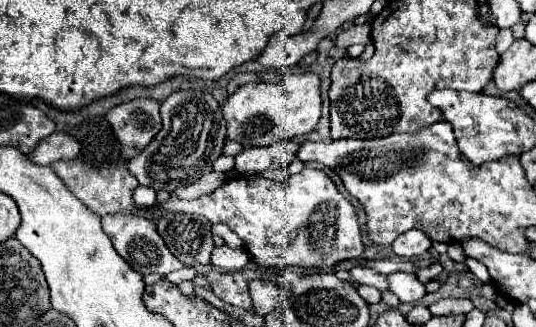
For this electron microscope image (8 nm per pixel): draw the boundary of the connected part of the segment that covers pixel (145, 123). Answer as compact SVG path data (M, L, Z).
M135 98L109 110L107 120L117 140L141 152L161 130L159 102L153 98Z

